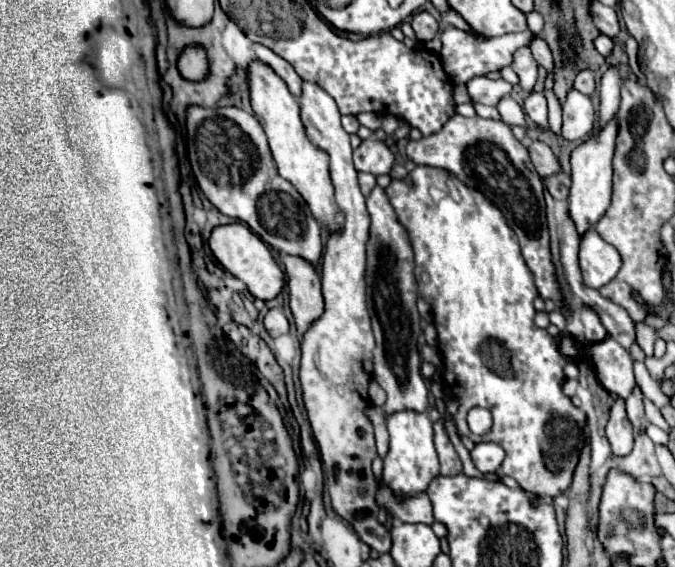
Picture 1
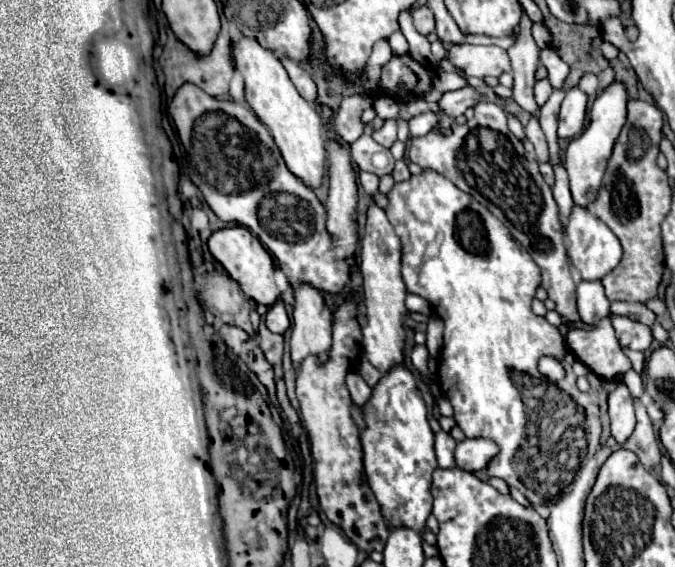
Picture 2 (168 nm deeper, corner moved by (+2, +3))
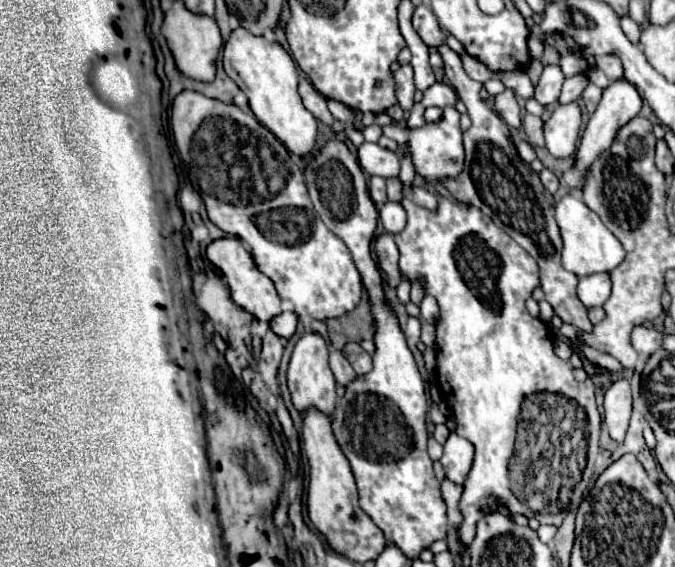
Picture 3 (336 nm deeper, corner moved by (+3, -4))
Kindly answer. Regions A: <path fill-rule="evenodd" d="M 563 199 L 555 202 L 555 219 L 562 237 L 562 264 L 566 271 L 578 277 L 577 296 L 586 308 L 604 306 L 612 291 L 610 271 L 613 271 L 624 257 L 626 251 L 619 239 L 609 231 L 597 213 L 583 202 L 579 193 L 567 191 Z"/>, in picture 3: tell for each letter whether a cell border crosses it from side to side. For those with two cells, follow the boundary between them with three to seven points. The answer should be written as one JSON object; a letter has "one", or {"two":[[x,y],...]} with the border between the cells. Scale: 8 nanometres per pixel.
{"A":{"two":[[609,272],[594,272],[578,278]]}}

